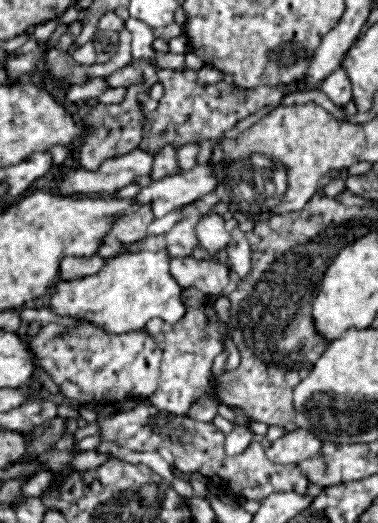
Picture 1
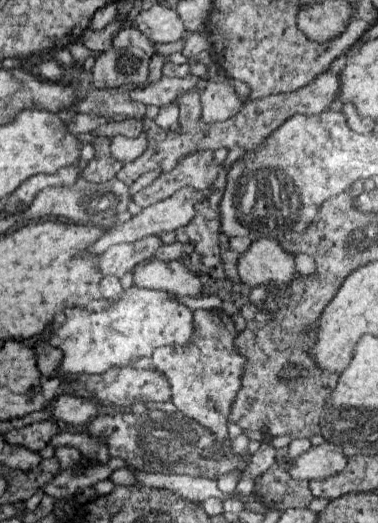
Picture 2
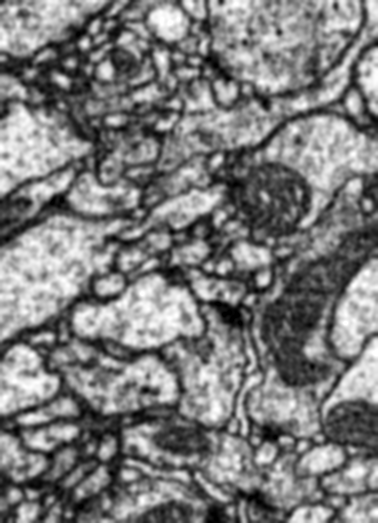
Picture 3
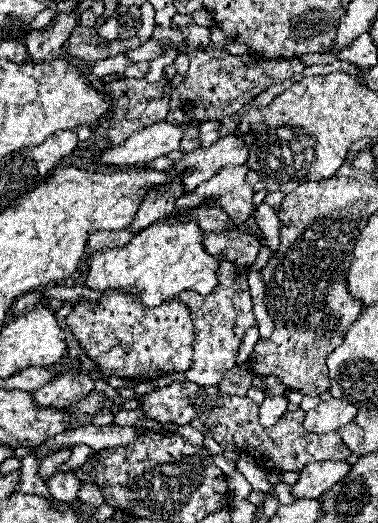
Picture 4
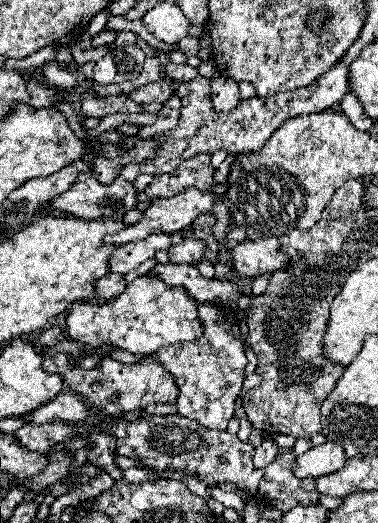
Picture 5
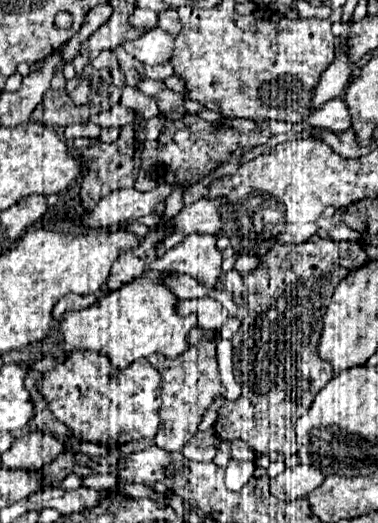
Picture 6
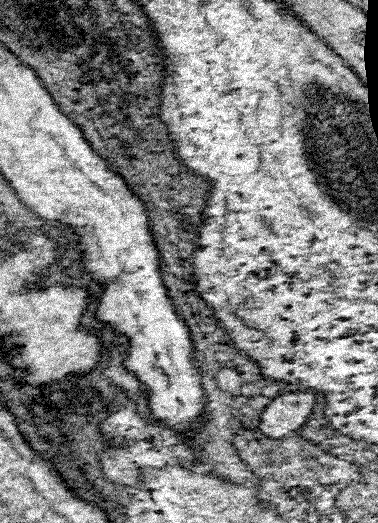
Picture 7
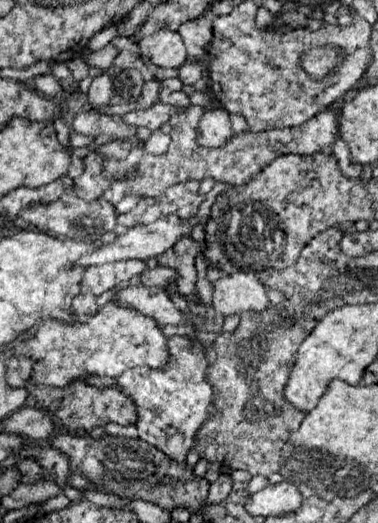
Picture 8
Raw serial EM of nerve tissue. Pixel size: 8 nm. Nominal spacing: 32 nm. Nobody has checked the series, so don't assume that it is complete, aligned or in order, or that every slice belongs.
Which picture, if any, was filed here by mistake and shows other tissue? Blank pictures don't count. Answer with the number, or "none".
7

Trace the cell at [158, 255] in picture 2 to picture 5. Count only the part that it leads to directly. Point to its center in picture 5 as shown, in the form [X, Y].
[191, 251]

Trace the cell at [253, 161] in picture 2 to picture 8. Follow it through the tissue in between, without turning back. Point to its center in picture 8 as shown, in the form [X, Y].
[262, 226]

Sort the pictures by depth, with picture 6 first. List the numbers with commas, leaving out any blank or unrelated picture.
6, 4, 1, 3, 5, 8, 2

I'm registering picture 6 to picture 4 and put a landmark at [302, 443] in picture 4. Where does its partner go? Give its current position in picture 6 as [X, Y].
[267, 510]

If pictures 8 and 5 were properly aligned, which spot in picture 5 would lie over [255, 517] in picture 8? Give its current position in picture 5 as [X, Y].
[301, 480]

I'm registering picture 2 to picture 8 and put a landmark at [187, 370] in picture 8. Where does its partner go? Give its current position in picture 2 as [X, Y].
[219, 341]

